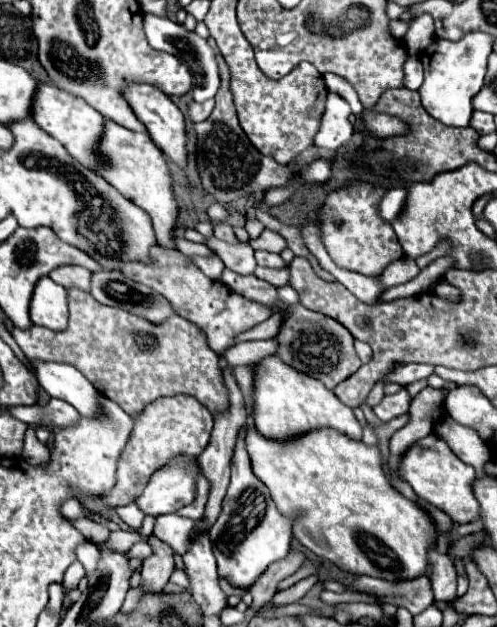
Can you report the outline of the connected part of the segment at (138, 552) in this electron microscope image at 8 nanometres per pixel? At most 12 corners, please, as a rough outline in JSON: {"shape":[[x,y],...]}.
{"shape":[[135,543],[127,557],[147,559],[151,553],[149,543]]}

